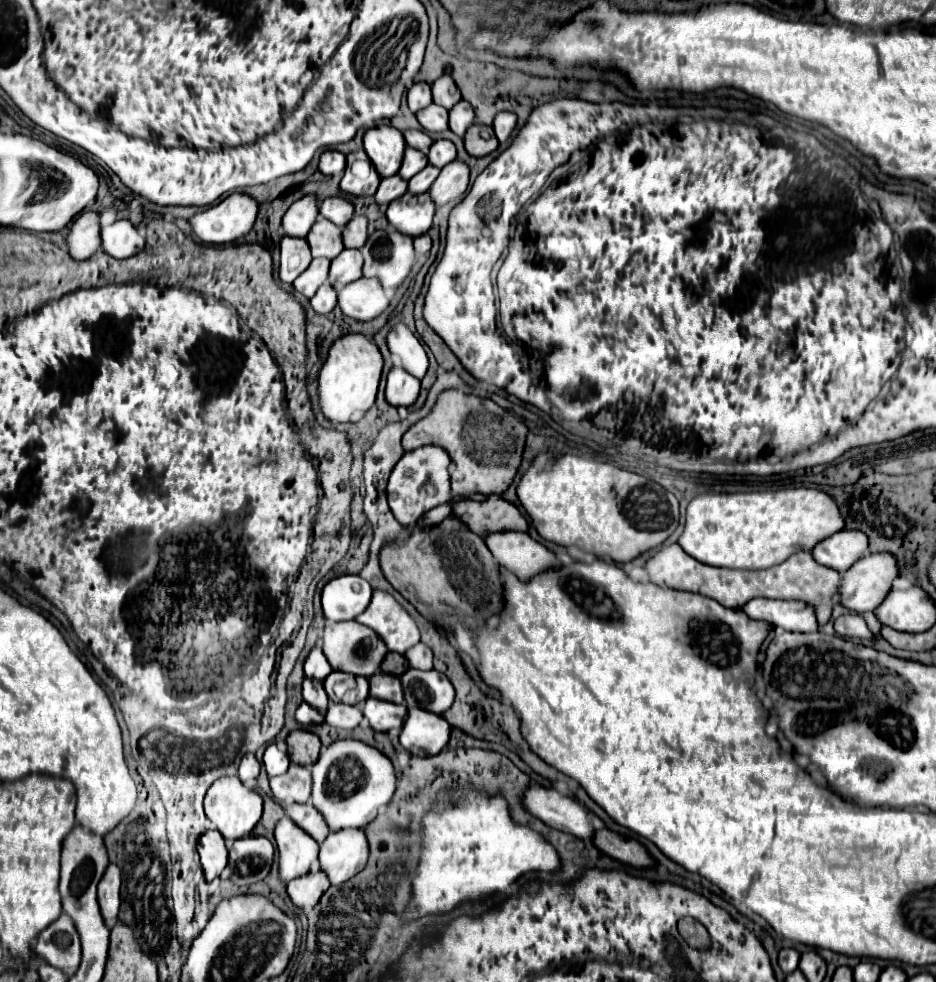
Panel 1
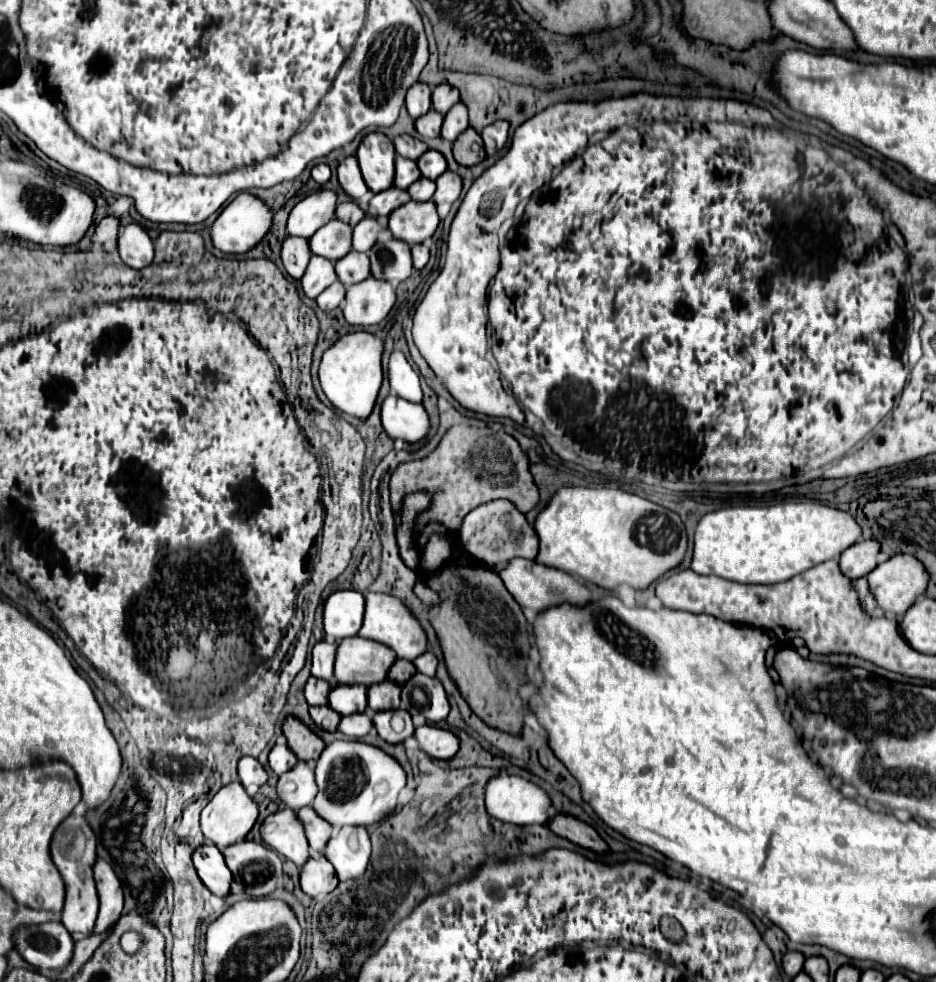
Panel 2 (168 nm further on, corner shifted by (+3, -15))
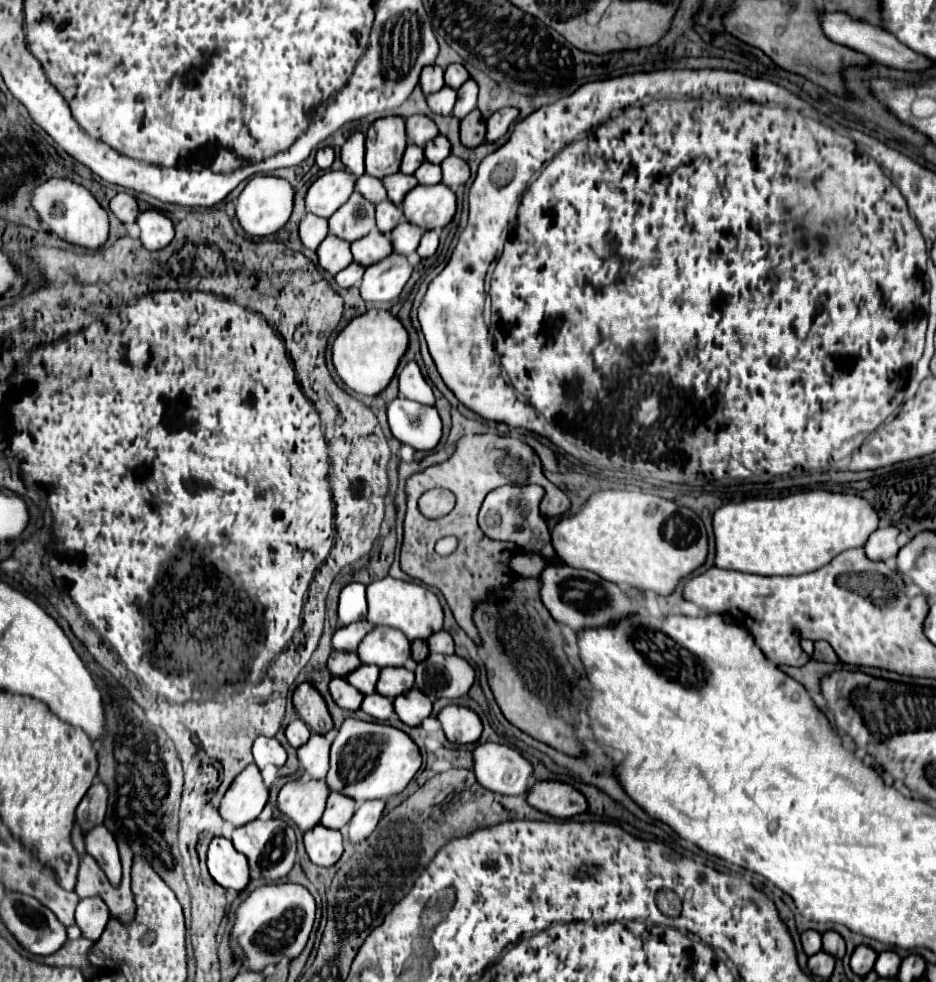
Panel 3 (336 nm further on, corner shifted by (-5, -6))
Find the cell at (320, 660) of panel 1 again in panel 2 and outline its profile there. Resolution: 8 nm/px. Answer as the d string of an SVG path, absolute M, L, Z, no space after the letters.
M321 641L313 647L313 659L311 659L311 675L315 679L331 681L333 679L333 655L335 655L335 643Z

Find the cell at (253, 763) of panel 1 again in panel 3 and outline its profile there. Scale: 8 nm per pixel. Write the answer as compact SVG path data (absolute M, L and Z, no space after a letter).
M259 736L253 744L253 756L255 756L255 764L259 768L265 768L267 764L275 764L275 766L283 766L287 760L287 752L285 748L279 744L277 738L265 738Z

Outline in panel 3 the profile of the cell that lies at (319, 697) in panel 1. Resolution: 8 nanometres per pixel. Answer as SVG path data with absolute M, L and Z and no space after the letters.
M333 652L329 656L329 672L333 676L345 676L357 666L361 666L357 652Z

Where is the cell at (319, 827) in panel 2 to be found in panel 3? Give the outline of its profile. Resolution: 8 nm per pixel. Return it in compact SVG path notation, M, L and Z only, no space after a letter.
M331 792L325 814L321 818L321 824L335 828L335 830L341 830L353 818L355 806L357 806L357 802L353 798L345 796L341 792Z

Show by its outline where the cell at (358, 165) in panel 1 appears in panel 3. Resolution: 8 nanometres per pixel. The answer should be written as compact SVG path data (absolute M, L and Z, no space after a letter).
M355 132L345 142L345 146L341 150L341 160L349 172L353 172L355 176L361 176L361 174L365 174L363 158L365 158L365 136L361 132Z

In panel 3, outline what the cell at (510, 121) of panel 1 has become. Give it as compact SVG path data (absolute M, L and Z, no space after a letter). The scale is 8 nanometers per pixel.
M501 108L497 110L491 118L487 118L487 142L495 142L497 138L501 138L503 134L507 134L511 122L517 118L519 110L517 108Z

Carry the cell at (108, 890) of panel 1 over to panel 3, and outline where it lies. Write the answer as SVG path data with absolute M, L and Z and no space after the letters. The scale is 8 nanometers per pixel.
M103 824L93 826L85 836L85 846L87 846L87 854L91 854L103 866L109 880L113 884L119 884L121 862L119 862L119 850L113 834Z

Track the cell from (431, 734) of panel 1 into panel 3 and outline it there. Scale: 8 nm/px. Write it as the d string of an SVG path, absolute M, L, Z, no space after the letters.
M453 704L453 706L443 708L439 712L439 720L443 724L447 738L457 744L477 742L483 732L483 724L481 724L481 718L477 716L477 712L473 712L471 708L465 708L465 706Z

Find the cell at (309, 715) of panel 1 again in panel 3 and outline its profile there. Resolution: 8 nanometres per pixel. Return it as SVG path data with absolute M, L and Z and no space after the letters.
M333 678L331 684L329 684L329 690L331 690L333 700L341 708L347 708L347 710L359 710L361 702L365 698L357 688L349 686L349 682L345 678Z

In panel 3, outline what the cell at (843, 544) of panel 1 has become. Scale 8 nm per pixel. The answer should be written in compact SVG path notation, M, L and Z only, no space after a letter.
M885 526L875 530L867 544L865 544L865 552L871 560L881 560L881 562L889 562L897 556L899 552L899 544L897 544L897 534L899 530L895 526Z

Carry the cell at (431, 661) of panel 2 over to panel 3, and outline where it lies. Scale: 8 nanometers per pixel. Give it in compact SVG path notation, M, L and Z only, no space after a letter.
M439 630L427 638L431 654L453 654L453 638L447 630Z

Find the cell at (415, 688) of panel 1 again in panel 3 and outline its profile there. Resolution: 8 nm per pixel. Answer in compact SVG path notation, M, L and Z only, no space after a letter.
M429 654L415 668L415 686L433 700L465 696L473 682L473 666L457 654Z

